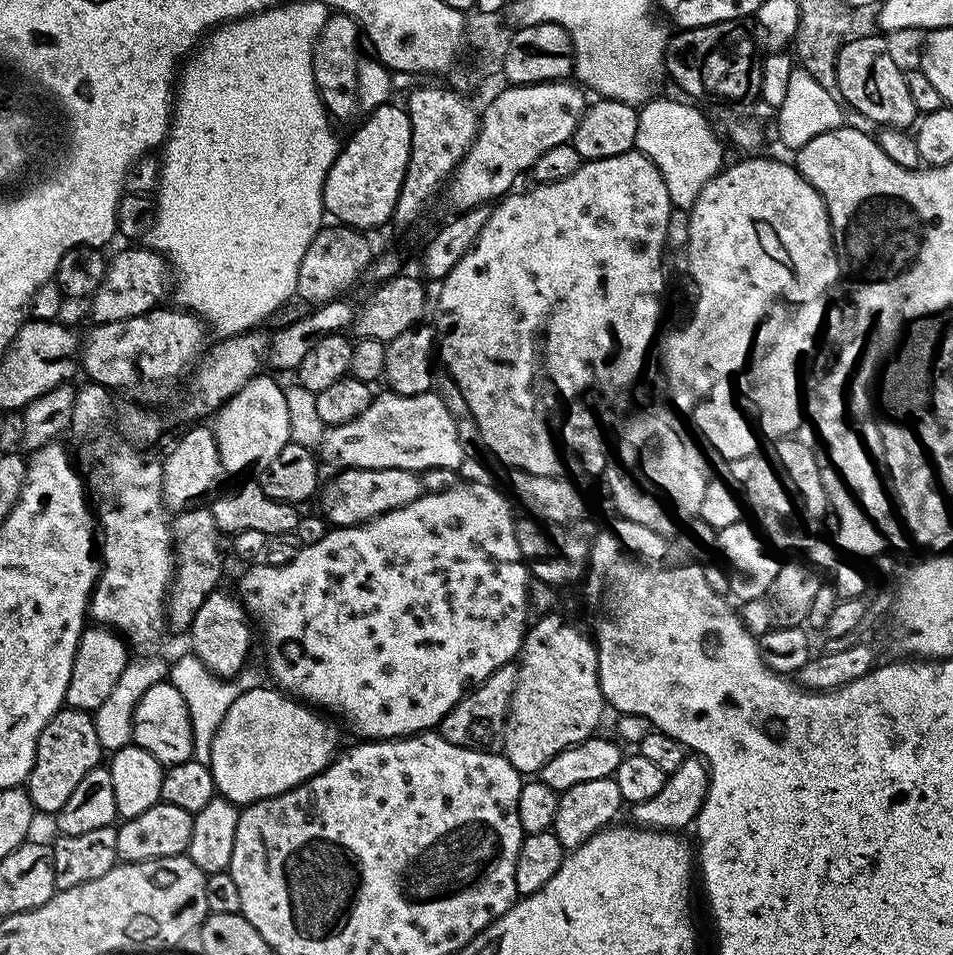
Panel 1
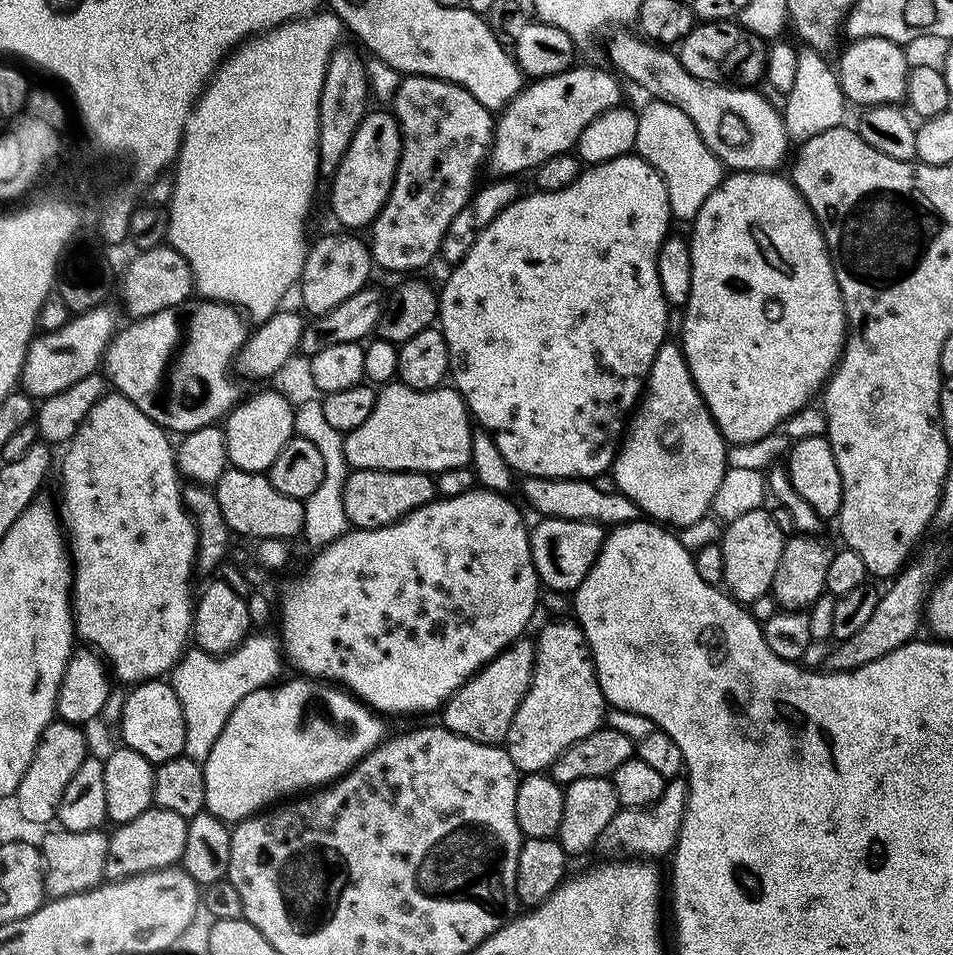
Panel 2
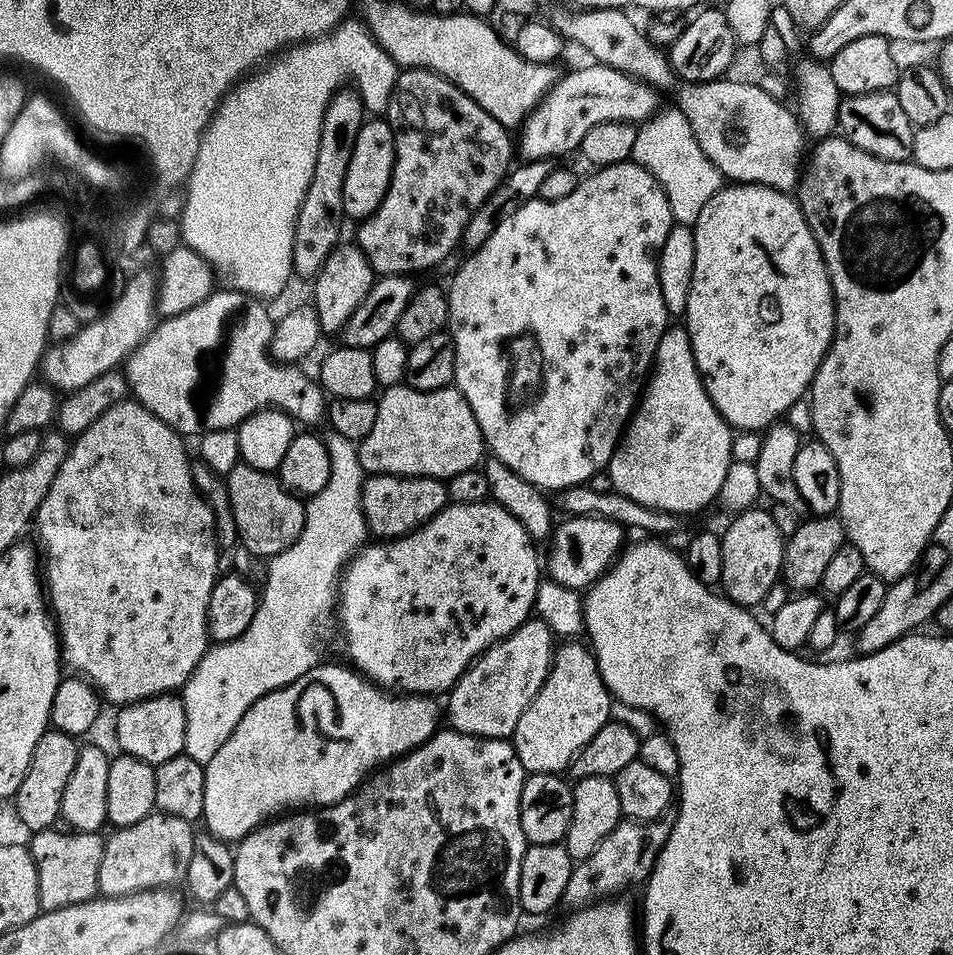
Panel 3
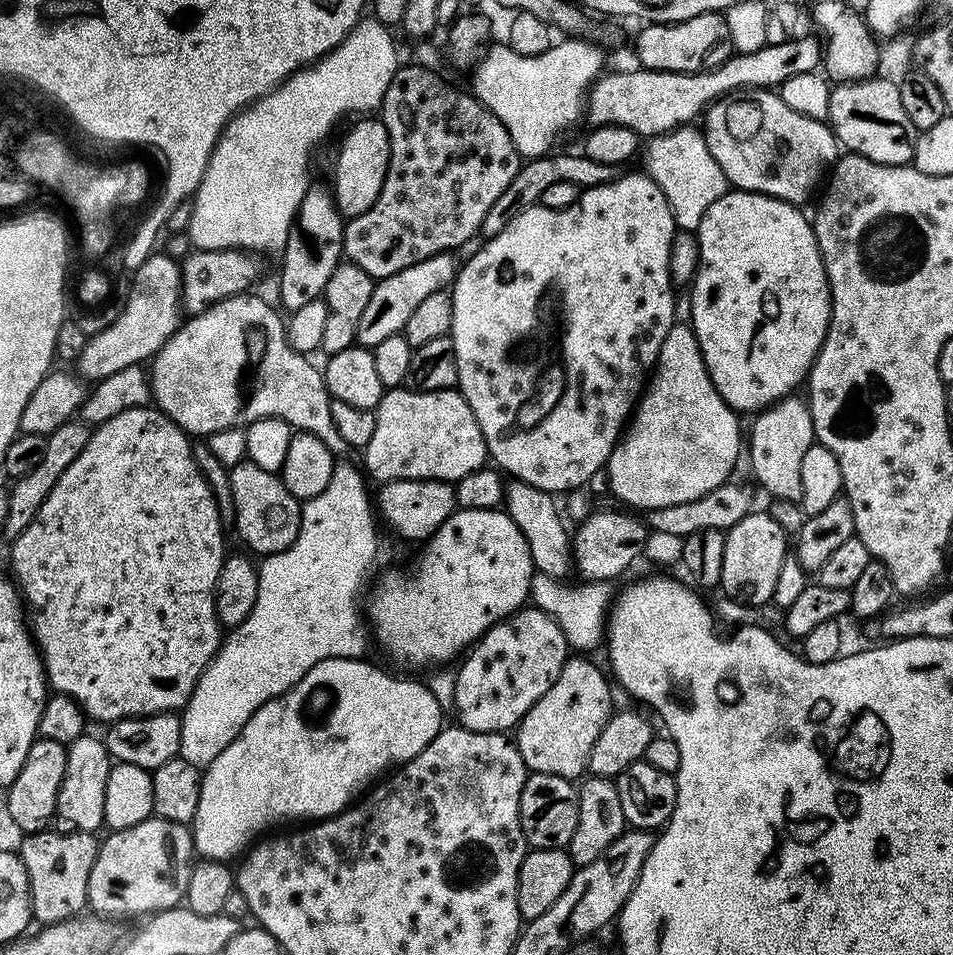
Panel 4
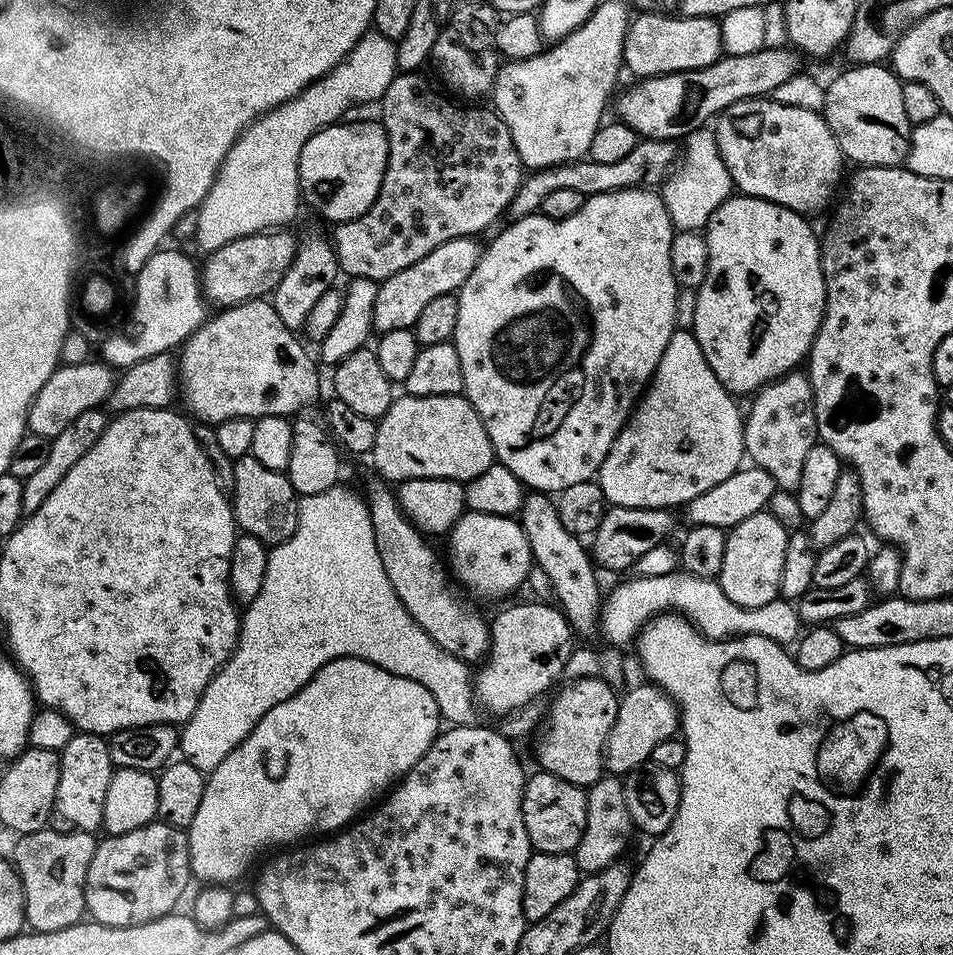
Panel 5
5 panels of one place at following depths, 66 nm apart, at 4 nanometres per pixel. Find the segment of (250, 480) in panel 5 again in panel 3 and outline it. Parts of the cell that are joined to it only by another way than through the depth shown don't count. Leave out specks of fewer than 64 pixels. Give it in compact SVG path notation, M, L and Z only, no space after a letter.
M243 462L236 464L226 477L230 510L239 543L248 552L271 558L286 550L302 534L304 509L301 497L287 492L273 473L263 472Z

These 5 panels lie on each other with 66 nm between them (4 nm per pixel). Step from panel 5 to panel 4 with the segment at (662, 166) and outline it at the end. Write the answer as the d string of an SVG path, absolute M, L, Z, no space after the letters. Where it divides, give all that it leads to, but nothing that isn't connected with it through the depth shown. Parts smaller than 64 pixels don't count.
M556 150L547 156L533 156L527 162L521 163L518 174L514 174L514 182L510 182L510 186L506 186L505 192L498 197L498 202L494 202L494 206L490 206L490 214L486 214L486 218L482 218L479 235L484 240L489 240L502 234L502 230L506 230L506 226L510 226L513 218L522 214L522 210L539 205L542 190L547 190L554 182L574 182L583 190L615 180L617 175L617 165L594 162L589 156L583 154L575 156L572 152Z

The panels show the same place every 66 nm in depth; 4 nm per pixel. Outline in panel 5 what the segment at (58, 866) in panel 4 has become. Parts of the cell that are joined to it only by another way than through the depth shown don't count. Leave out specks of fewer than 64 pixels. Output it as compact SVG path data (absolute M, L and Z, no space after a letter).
M49 826L40 832L26 832L17 839L10 857L10 863L16 869L24 891L24 919L33 933L66 930L85 919L84 883L90 870L90 862L96 853L97 837L90 832L64 830L55 832Z

